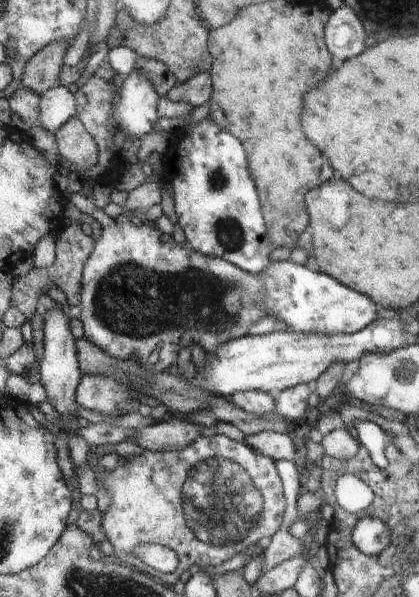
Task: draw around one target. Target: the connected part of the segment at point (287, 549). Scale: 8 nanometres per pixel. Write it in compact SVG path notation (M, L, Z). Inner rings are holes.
M280 531L280 535L273 535L270 544L265 545L264 564L262 566L262 573L274 569L276 565L280 565L290 557L301 555L303 549L303 540L300 538L292 537L288 531Z

